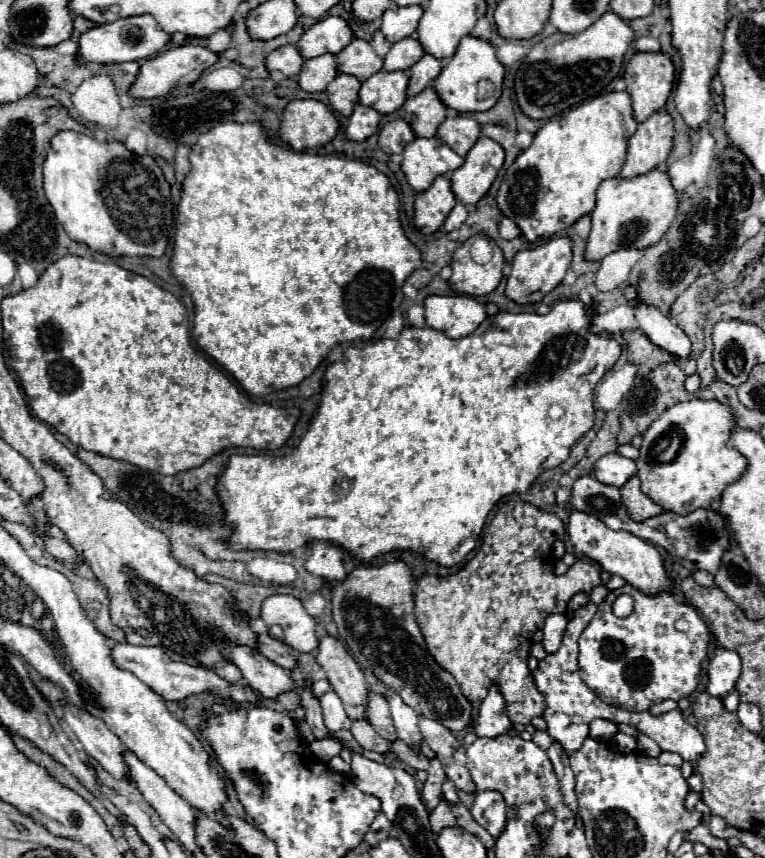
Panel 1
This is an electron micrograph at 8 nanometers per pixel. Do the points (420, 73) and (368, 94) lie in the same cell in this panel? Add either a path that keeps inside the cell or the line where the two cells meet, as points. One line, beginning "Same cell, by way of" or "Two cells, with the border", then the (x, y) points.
Two cells, with the border (408, 98), (406, 96), (406, 90), (407, 85), (409, 84), (409, 72)

